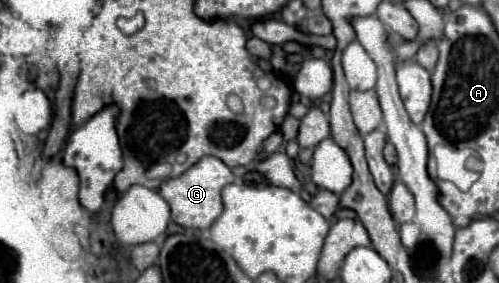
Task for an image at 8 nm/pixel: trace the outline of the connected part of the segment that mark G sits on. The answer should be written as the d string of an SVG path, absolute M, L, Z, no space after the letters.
M204 156L178 178L164 180L160 186L160 194L170 204L172 220L176 224L184 228L210 228L212 222L218 218L218 214L222 214L220 190L232 182L234 182L234 174L220 158Z

